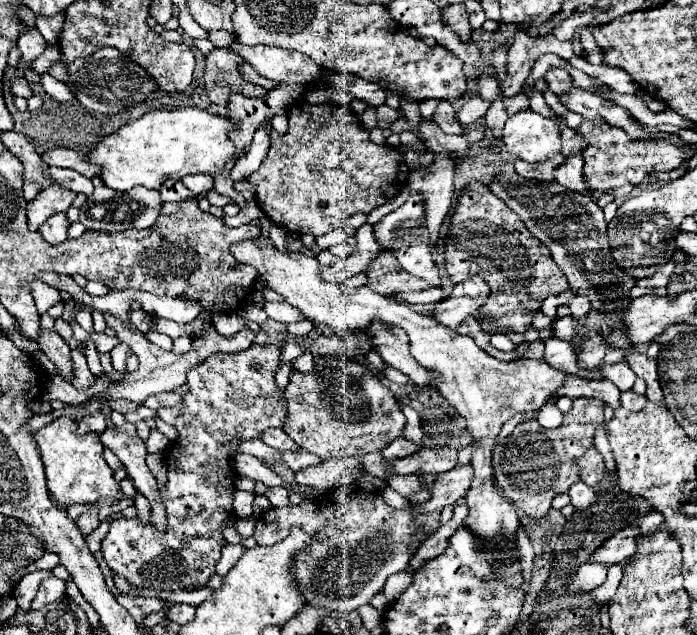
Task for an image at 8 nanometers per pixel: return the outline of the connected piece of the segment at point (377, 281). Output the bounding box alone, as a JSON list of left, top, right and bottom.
[366,250,442,304]

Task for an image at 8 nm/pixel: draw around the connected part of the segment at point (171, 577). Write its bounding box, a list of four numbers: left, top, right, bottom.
[102,344,288,592]

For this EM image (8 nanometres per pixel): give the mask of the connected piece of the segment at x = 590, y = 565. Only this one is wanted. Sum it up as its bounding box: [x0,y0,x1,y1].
[568,562,608,590]

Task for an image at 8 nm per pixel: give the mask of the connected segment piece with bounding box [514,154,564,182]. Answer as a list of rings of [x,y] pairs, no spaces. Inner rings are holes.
[[[556,154],[556,156],[550,156],[546,162],[540,162],[540,164],[528,164],[524,160],[516,160],[514,168],[516,168],[516,174],[522,178],[552,182],[556,168],[560,168],[562,164],[564,164],[564,156]]]

